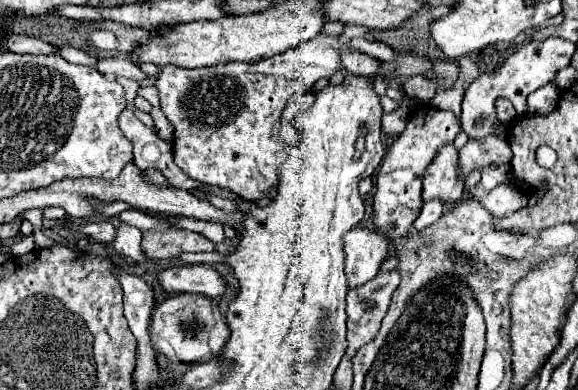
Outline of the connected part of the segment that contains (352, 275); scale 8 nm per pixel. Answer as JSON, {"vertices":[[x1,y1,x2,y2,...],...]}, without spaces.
{"vertices":[[358,226,344,234,344,272,350,288,362,286,378,274,388,254,388,244,390,238,376,228]]}

